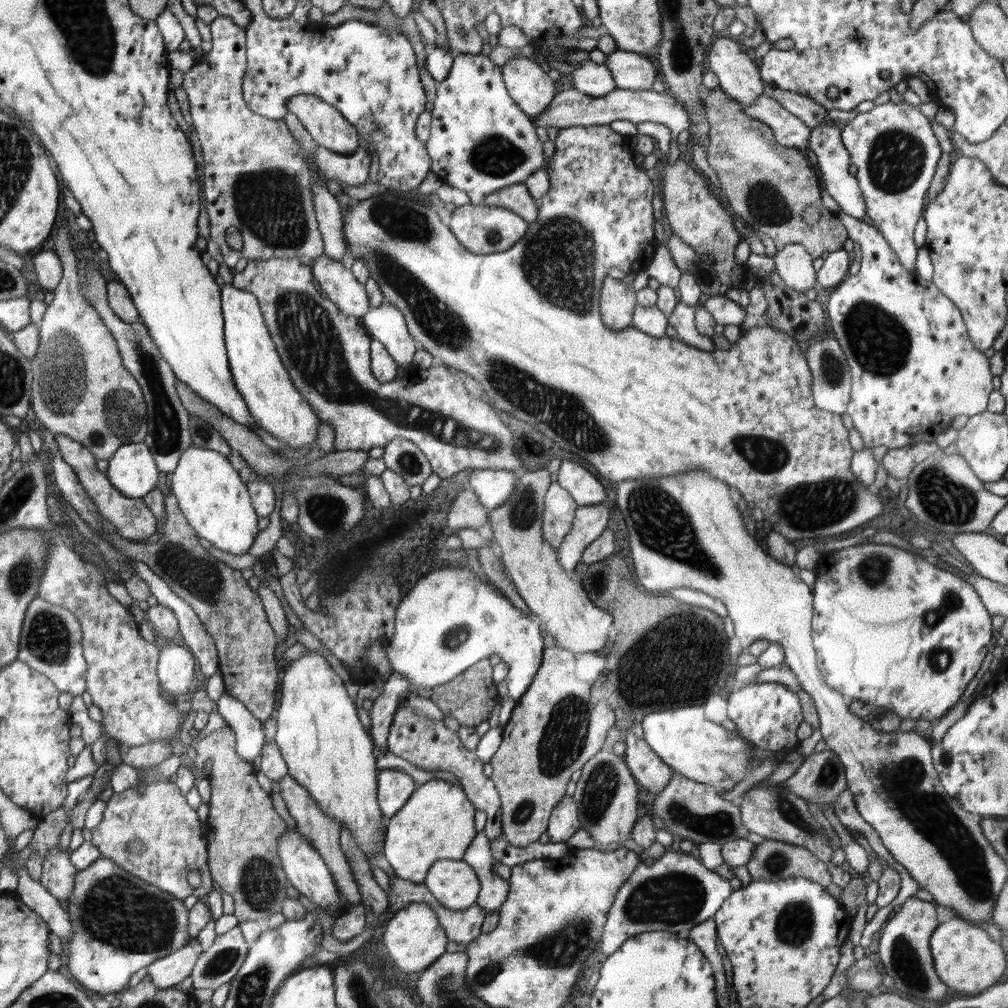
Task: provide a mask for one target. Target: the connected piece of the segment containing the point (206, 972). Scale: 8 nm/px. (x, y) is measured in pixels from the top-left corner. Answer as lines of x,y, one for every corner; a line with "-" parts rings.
238,925
218,935
213,945
200,954
192,969
194,988
210,988
214,992
229,983
242,966
249,946

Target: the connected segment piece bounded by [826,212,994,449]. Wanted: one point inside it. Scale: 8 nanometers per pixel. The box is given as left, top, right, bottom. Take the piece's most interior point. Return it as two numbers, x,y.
914,369

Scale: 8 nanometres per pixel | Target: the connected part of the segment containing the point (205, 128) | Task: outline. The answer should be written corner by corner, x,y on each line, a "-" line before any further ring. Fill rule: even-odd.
218,15
210,24
212,49
203,54
199,62
183,73
182,88
189,101
190,116
194,130
204,154
204,200
210,222
211,239
218,244
224,263
234,271
240,258
246,260
268,260
270,258
316,258
324,254
324,244
315,217
310,188
316,182
335,180
348,186
367,182
371,154
362,146
354,152
340,154
326,147
316,145
314,155
298,144
290,133
284,119
272,120
256,114
243,100
242,82
247,69
246,32
236,26
228,16
-
229,226
236,226
243,235
241,250
234,250
226,244
225,233

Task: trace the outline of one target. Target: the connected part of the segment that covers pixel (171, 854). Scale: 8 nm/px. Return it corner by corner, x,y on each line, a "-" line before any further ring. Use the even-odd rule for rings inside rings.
155,781
141,783
145,787
142,794
137,793
138,788
126,788
125,792
114,793
106,802
106,811
103,820
92,831
91,844
100,852
104,858
108,858
126,872
141,878
144,882
151,884
168,892
176,900
184,901
188,896
204,898
214,887
213,878
208,871
207,864
207,840
203,838
200,818
188,804
185,797
175,784
166,781
-
192,870
200,871
201,882
198,888
190,886
188,873

